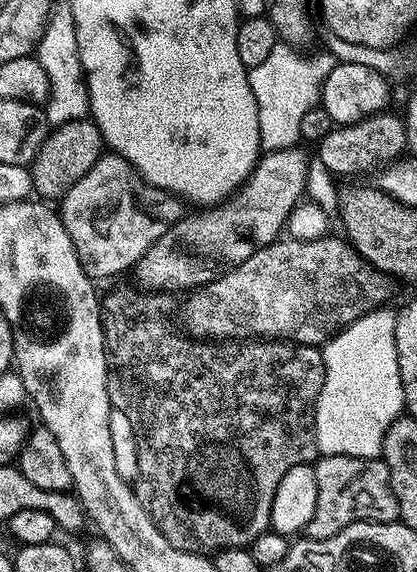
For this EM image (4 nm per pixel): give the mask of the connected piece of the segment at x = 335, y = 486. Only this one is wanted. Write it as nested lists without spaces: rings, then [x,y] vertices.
[[[322,456],[313,465],[316,474],[316,514],[304,530],[311,540],[323,540],[340,534],[355,522],[393,524],[399,519],[392,478],[381,458],[361,460],[351,456]]]

